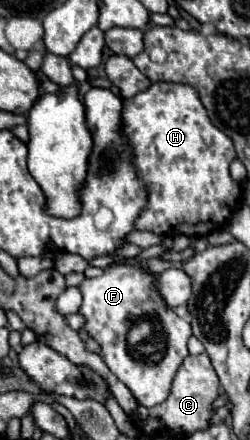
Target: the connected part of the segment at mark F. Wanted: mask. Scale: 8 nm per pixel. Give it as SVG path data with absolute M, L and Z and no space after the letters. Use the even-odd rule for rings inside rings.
M116 264L106 268L102 276L86 278L78 286L84 298L78 310L78 314L82 314L86 320L84 330L98 342L98 354L106 366L130 388L142 406L156 406L166 400L172 378L188 356L186 342L192 336L190 322L176 316L176 312L168 308L156 288L156 280L158 274L144 272L138 266ZM134 328L140 328L142 336L130 340L128 334Z

